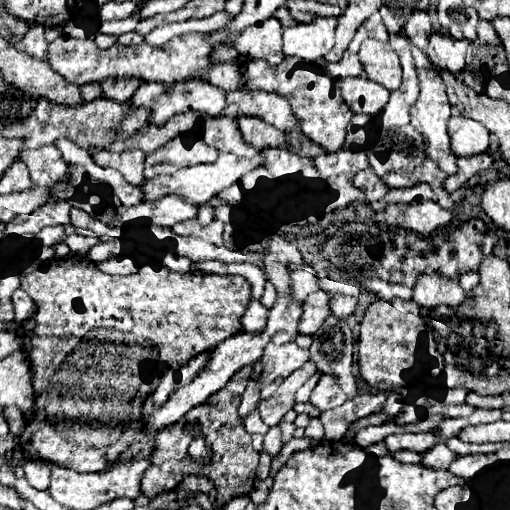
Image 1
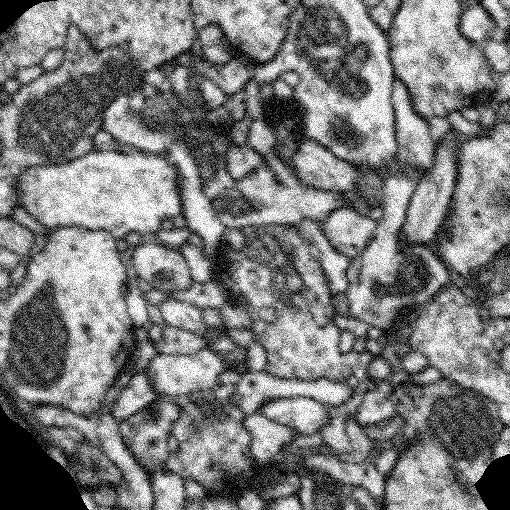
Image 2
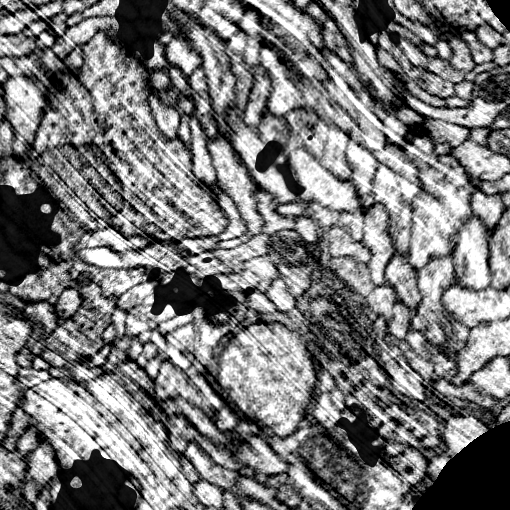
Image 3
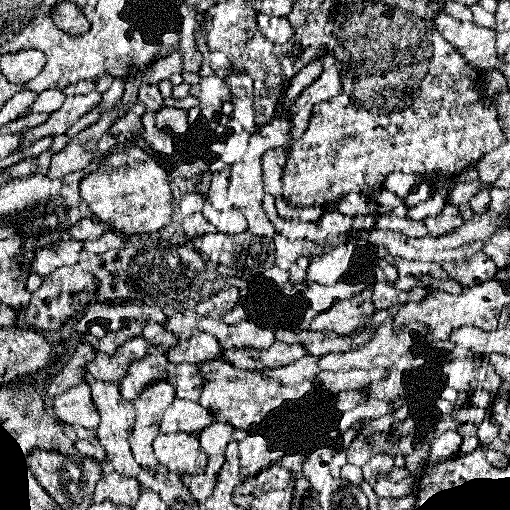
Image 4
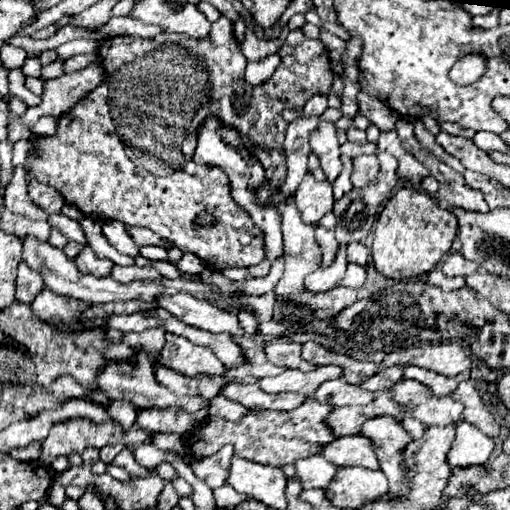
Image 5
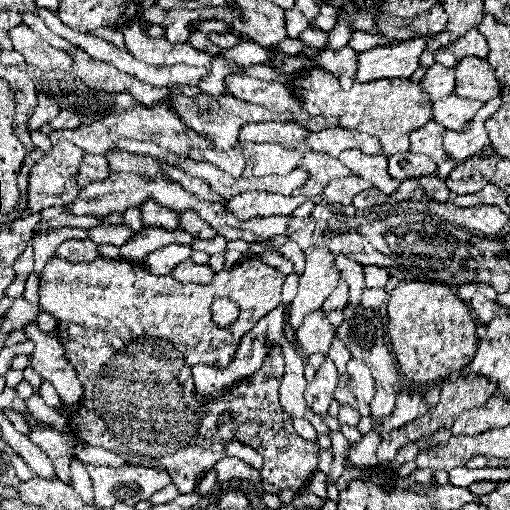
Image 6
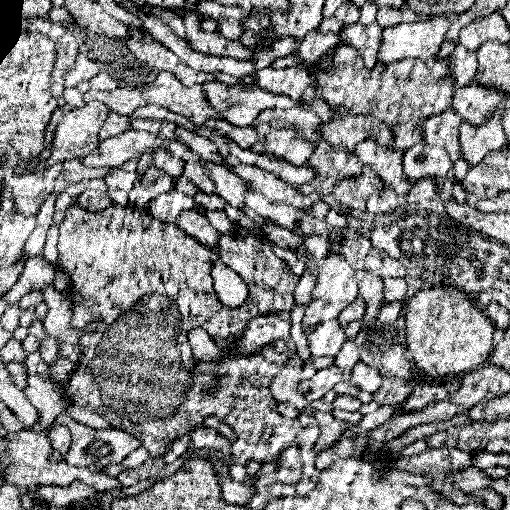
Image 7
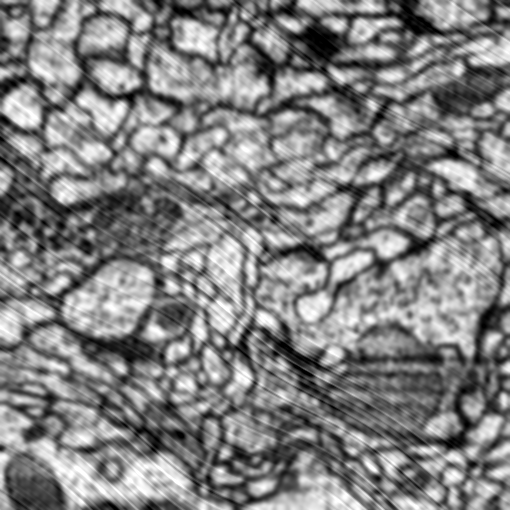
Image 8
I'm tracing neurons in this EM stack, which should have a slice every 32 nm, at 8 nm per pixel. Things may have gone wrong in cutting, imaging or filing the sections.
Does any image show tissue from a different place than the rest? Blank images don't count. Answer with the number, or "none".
2

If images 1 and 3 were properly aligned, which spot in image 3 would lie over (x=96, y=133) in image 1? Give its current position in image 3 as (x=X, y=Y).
(x=286, y=36)

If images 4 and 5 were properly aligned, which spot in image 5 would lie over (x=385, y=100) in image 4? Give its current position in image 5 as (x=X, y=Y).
(x=154, y=160)

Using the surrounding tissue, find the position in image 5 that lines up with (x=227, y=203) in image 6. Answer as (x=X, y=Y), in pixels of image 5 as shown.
(x=159, y=305)

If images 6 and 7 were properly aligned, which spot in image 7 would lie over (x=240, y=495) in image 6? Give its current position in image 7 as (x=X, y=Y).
(x=207, y=466)

